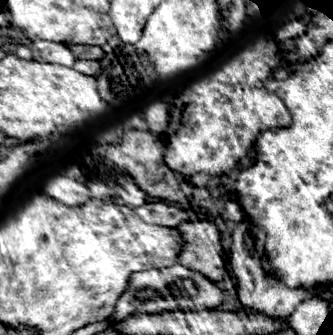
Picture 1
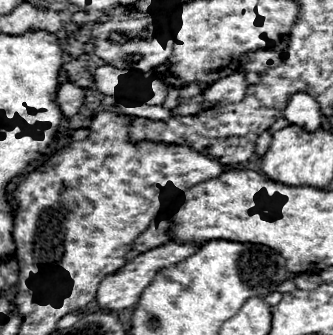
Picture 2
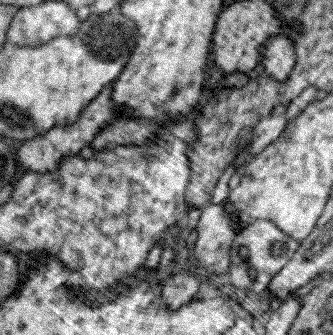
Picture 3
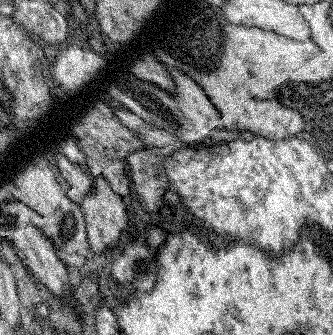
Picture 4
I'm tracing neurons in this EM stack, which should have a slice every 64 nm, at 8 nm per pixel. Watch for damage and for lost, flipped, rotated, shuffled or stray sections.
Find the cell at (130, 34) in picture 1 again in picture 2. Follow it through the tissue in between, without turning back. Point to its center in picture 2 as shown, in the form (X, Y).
(241, 334)

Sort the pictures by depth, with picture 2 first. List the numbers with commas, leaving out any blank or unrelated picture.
2, 3, 4, 1

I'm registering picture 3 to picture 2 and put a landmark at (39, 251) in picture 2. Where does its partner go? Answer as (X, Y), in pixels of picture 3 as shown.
(60, 240)

